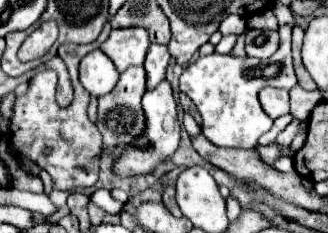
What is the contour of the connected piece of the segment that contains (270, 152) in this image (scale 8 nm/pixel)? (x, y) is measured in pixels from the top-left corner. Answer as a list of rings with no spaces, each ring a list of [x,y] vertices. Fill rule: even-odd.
[[[274,142],[274,144],[268,144],[268,146],[256,146],[254,148],[258,154],[260,154],[260,158],[262,158],[262,162],[266,162],[268,166],[274,166],[274,162],[282,156],[282,150],[280,150],[280,146]]]

